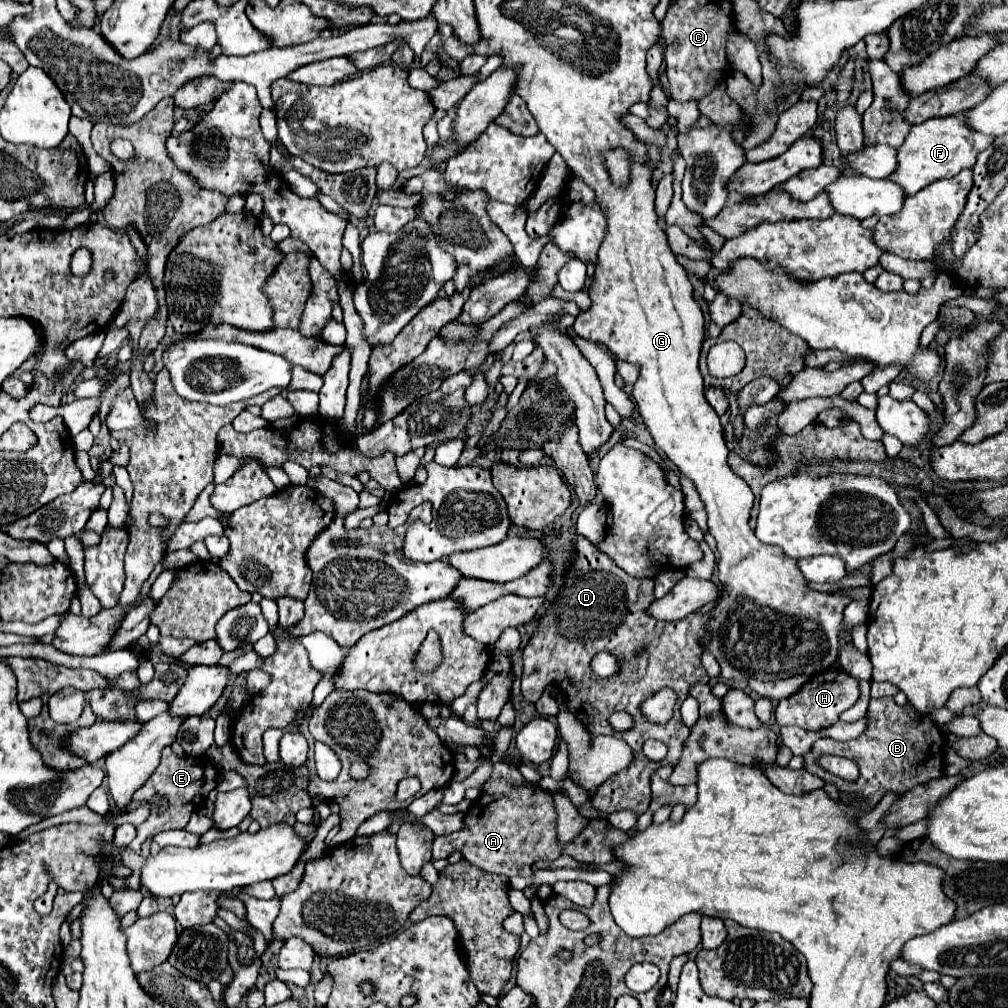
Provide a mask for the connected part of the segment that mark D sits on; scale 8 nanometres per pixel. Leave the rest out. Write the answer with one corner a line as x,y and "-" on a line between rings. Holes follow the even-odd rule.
575,536
575,548
579,552
575,566
567,574
567,582
561,588
555,602
543,614
533,632
529,644
523,650
523,676
521,694
527,702
541,698
547,684
557,684
567,700
569,710
585,724
593,736
617,736
633,748
633,762
623,772
607,778
595,792
591,804
605,812
631,810
643,814
651,802
651,776
661,766
645,758
641,744
647,738
655,738
667,744
669,752
681,752
691,730
681,720
681,704
689,694
689,686
695,682
709,682
707,672
701,666
701,640
709,638
707,622
711,614
691,614
683,620
665,622
649,616
649,604
653,598
653,580
635,578
623,572
607,554
599,552
587,538
-
607,650
619,660
619,672
609,678
597,678
589,662
597,652
-
669,686
677,692
679,700
673,718
663,726
653,726
643,720
639,704
643,696
-
613,712
627,712
633,718
633,726
625,732
615,730
609,724

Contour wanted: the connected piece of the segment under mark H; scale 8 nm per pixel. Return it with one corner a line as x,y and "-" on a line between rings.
825,670
819,672
815,676
811,676
811,680
793,696
779,700
777,708
775,708
775,718
779,726
799,726
803,730
825,730
831,724
835,724
839,720
839,714
849,710
859,698
859,688
857,688
857,680
851,678
851,674
847,674
845,670

